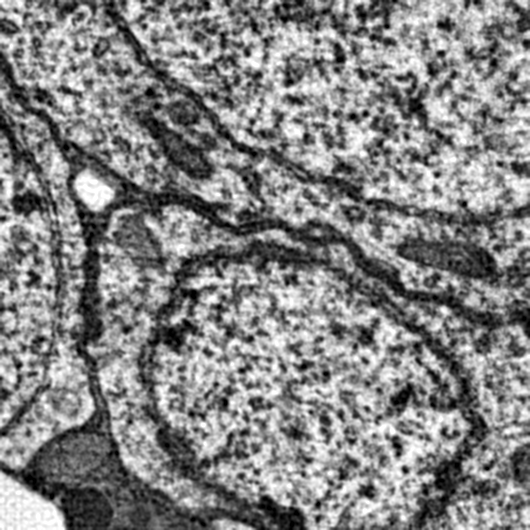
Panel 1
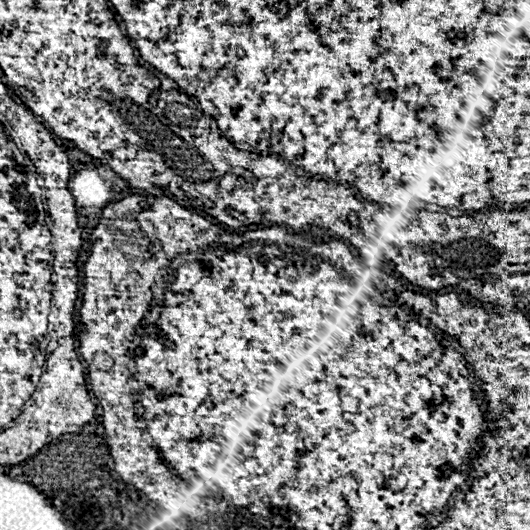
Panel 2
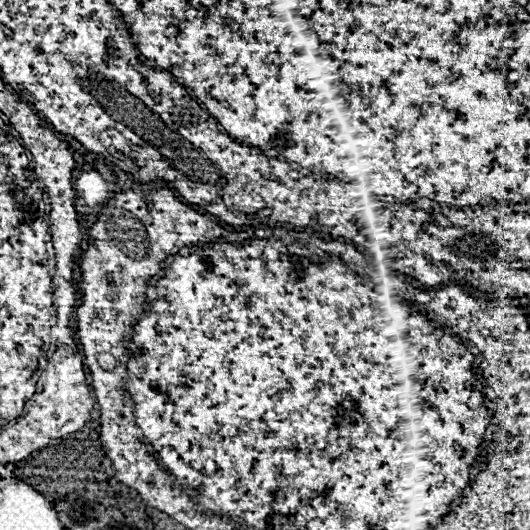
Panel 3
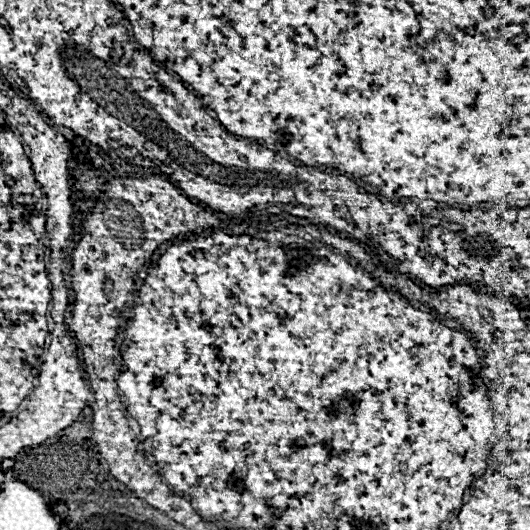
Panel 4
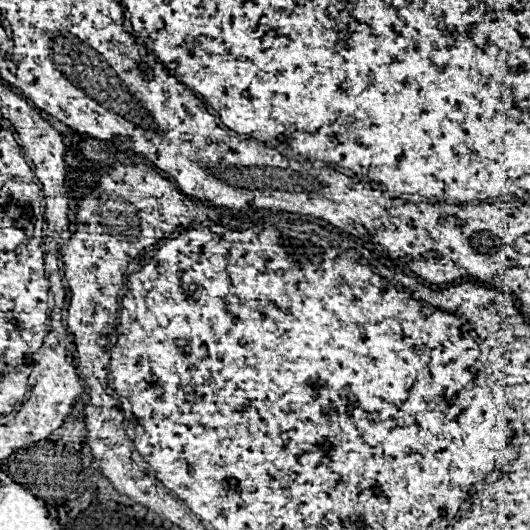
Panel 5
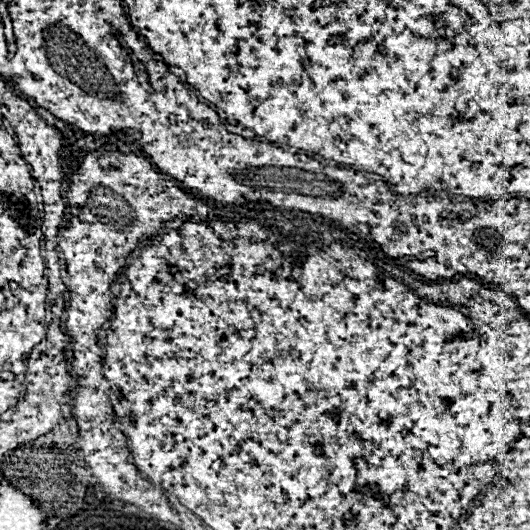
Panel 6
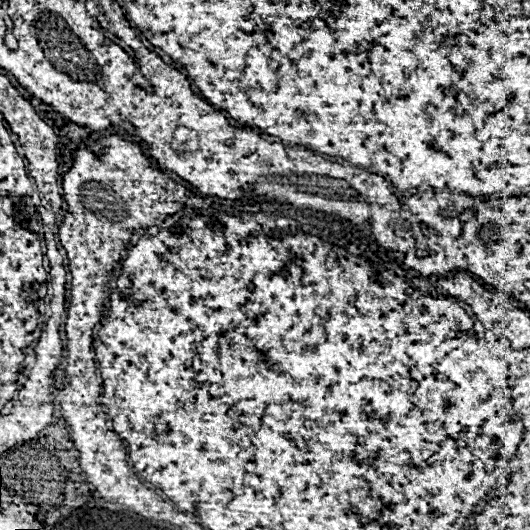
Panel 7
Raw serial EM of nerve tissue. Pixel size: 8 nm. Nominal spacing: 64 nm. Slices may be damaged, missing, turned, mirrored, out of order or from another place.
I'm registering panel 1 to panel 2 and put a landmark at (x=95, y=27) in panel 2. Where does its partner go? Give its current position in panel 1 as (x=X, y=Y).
(x=97, y=24)

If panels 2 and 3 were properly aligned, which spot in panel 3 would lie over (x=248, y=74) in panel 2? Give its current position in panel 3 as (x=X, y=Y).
(x=251, y=75)

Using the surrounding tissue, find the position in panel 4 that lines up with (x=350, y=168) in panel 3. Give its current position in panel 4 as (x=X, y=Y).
(x=346, y=165)

